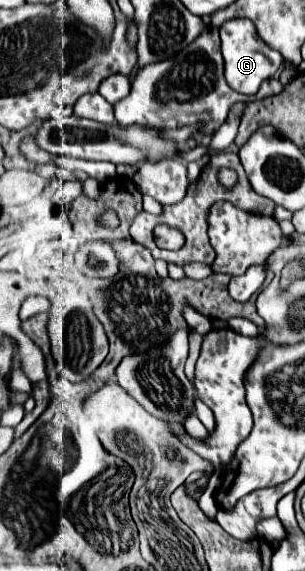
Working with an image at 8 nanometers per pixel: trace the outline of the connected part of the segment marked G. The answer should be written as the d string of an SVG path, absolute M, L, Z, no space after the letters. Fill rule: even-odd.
M236 17L230 19L226 23L222 23L220 29L220 39L222 39L222 57L224 57L224 77L230 83L232 89L246 93L246 95L254 95L260 87L260 83L268 77L272 77L280 65L282 65L282 55L278 55L278 51L270 49L256 33L256 27L250 19L244 17Z

